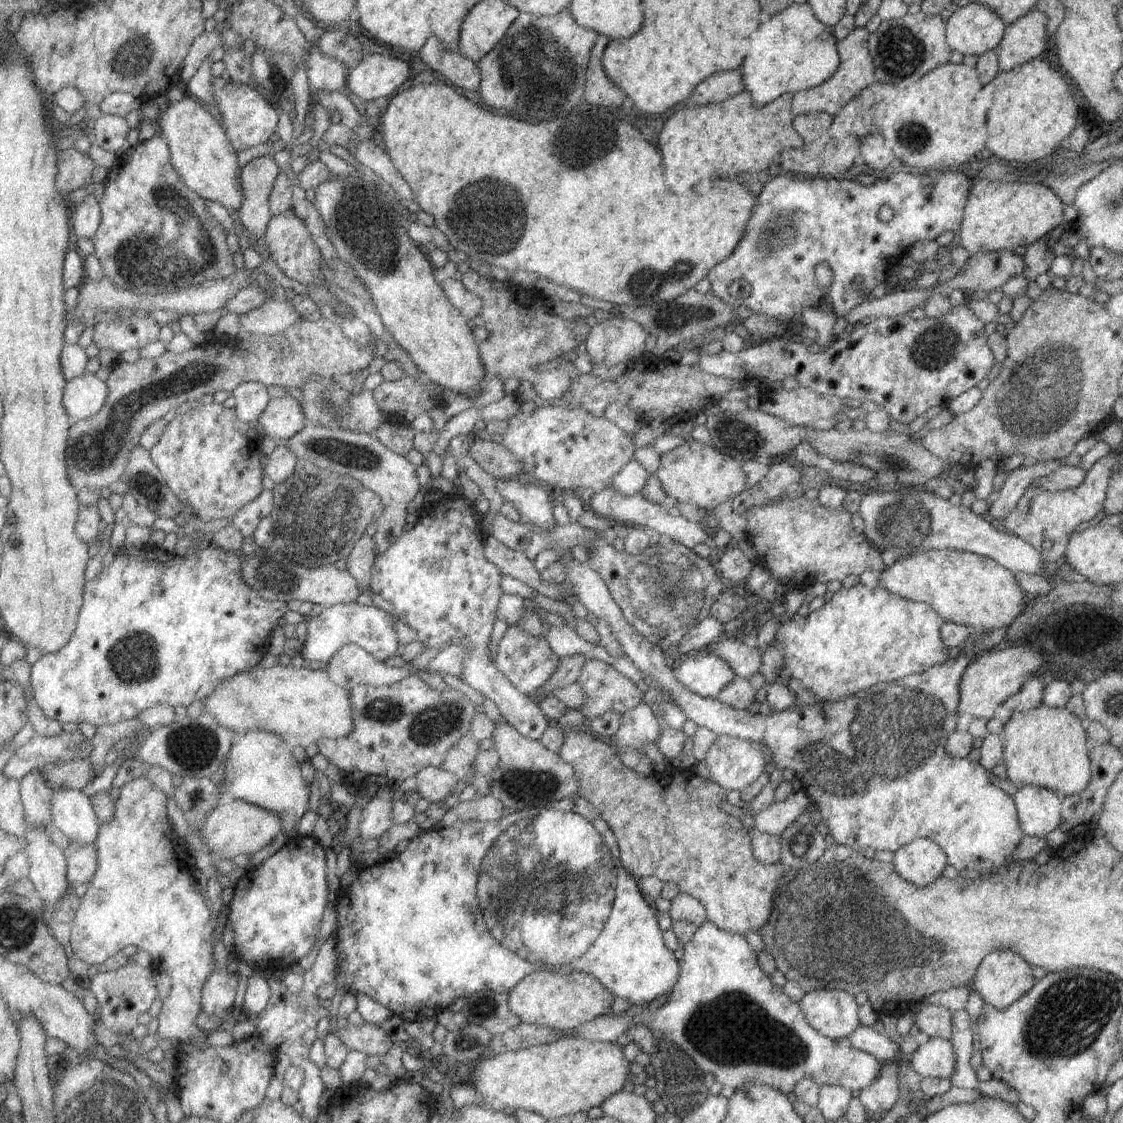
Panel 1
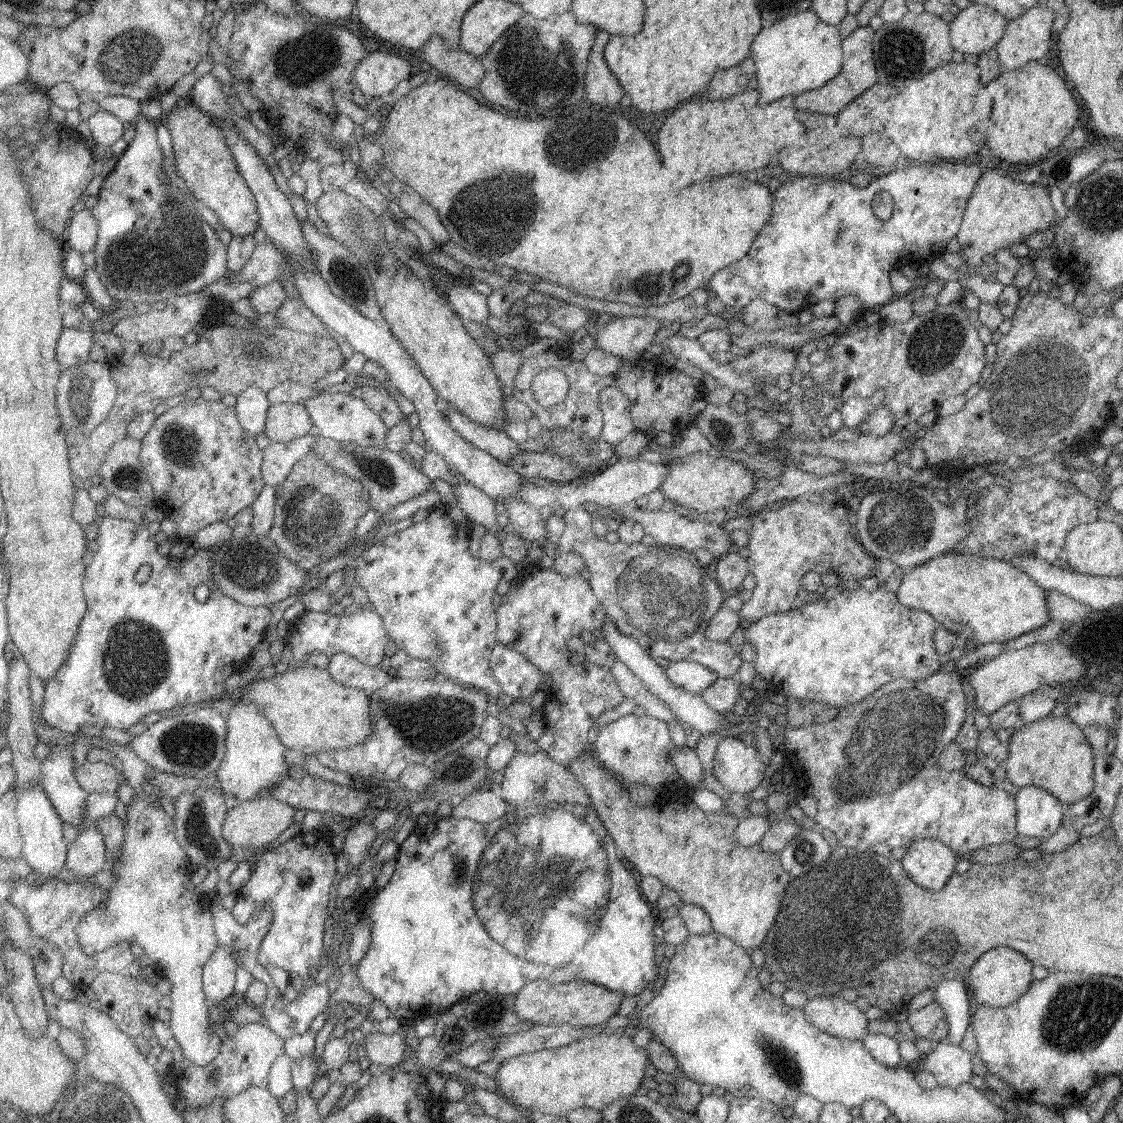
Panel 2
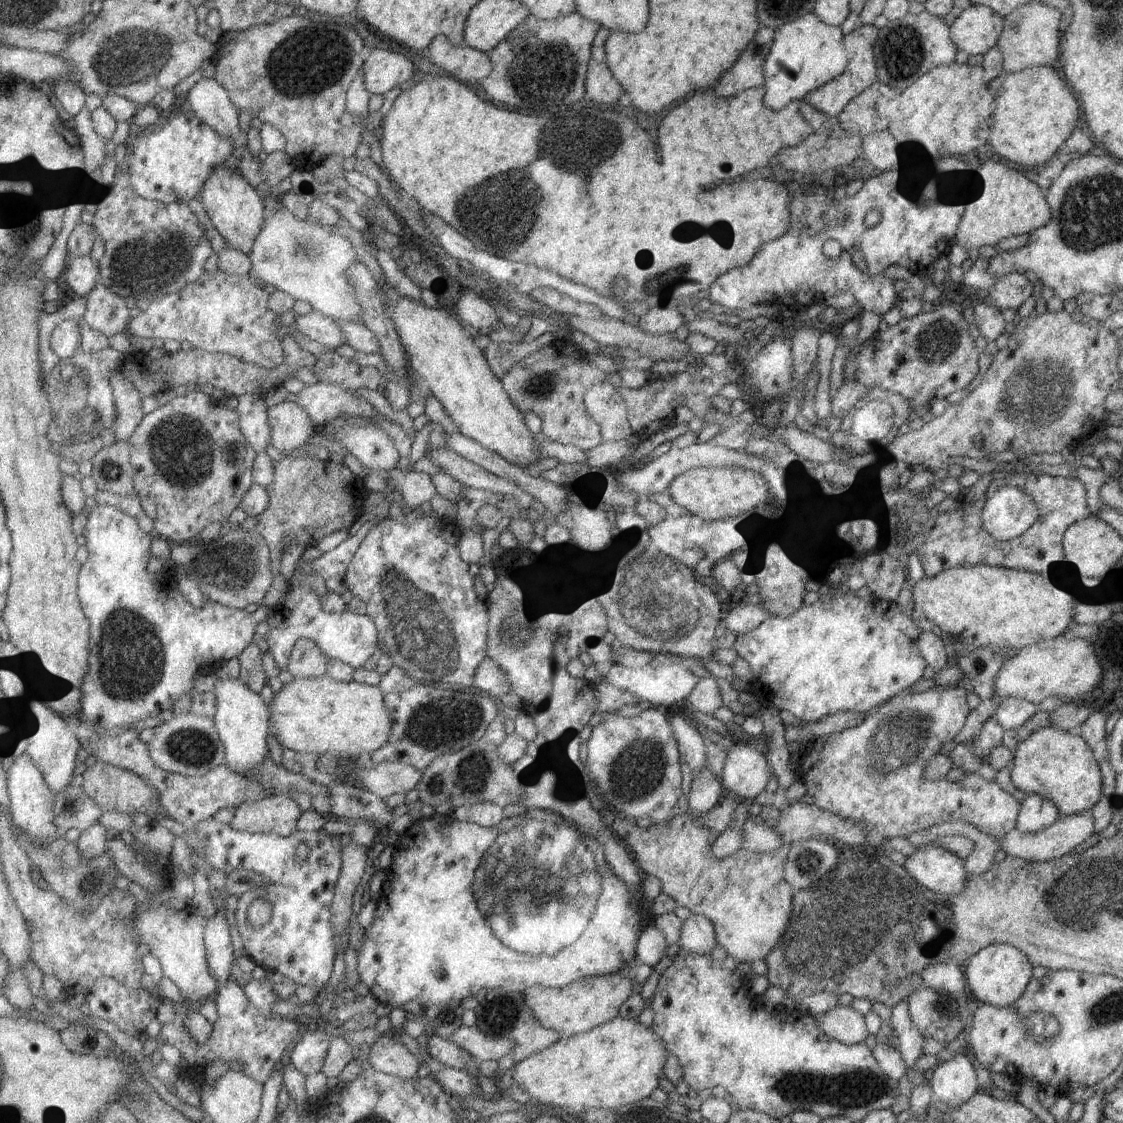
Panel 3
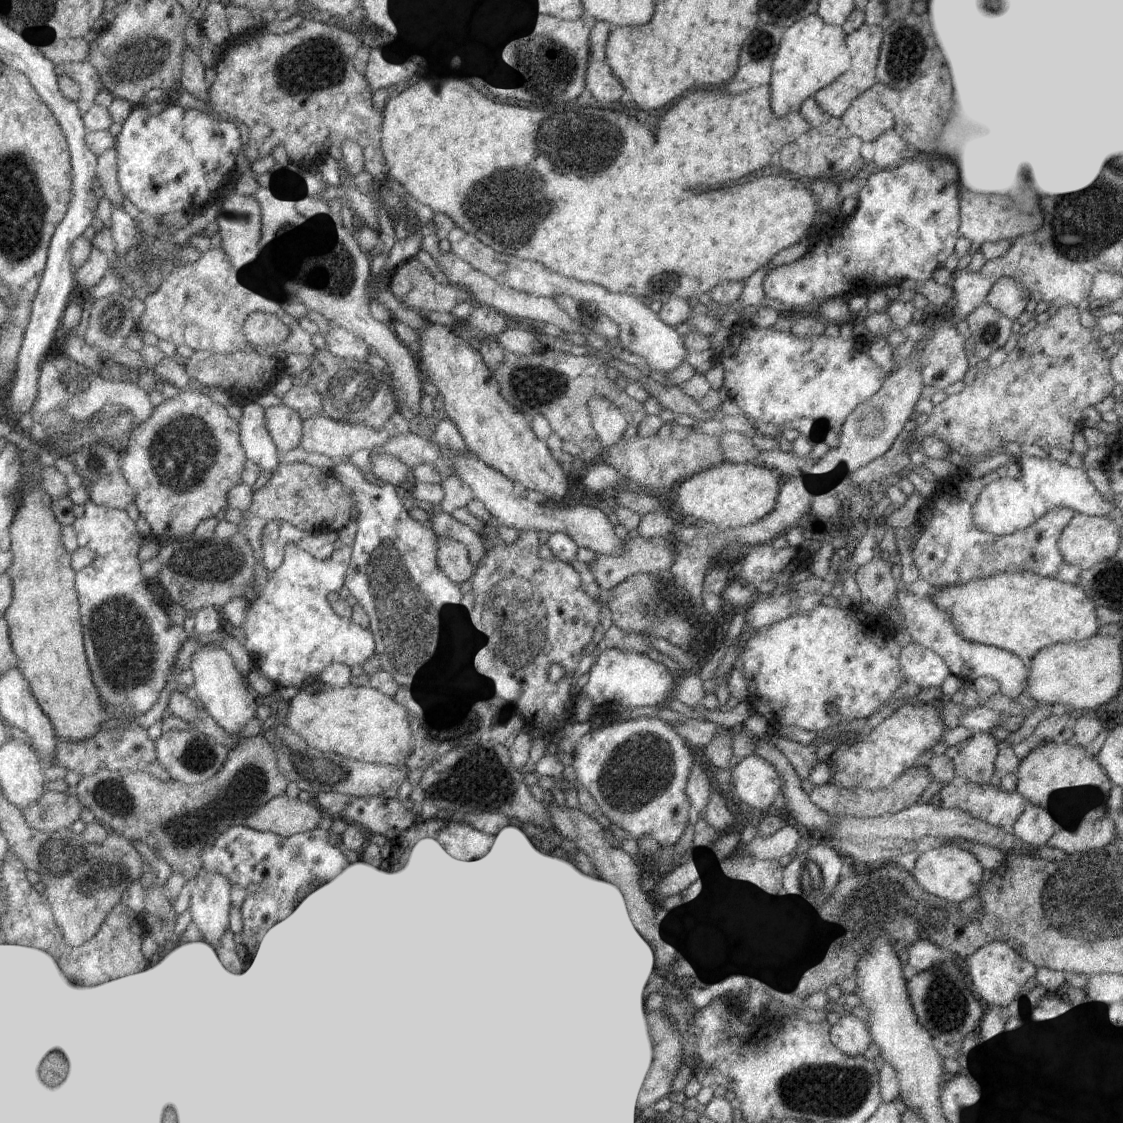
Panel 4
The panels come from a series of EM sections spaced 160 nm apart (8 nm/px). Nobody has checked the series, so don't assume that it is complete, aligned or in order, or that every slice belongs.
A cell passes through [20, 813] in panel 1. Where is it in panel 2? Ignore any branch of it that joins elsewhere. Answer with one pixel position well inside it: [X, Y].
[4, 826]

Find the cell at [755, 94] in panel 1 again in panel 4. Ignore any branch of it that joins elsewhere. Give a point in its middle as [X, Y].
[811, 55]

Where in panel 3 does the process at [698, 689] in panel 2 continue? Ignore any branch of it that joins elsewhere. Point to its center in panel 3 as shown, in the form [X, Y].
[661, 687]

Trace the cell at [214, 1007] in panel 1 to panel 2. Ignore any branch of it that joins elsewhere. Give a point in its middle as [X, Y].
[219, 973]

